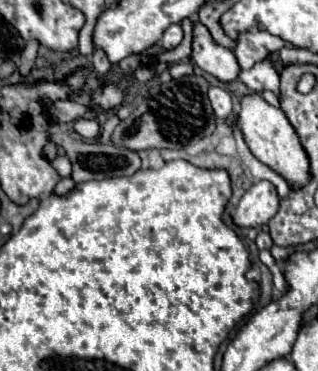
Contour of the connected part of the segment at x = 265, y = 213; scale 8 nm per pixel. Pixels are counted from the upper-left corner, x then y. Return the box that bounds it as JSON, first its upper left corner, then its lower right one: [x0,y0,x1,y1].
[232,181,280,229]

